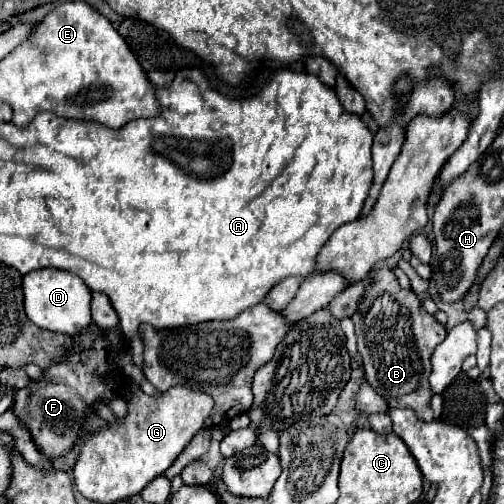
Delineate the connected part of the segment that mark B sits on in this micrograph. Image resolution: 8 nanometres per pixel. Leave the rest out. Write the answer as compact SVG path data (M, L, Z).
M379 267L375 287L363 295L359 309L353 313L357 349L363 359L367 383L389 403L389 407L409 407L421 421L431 421L431 397L435 395L429 385L433 349L445 339L447 329L429 315L421 299L413 291L399 287L391 269Z

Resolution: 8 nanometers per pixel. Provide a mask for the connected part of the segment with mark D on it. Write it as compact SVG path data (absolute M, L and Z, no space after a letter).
M37 269L23 277L23 295L25 295L25 313L41 329L77 335L91 323L91 291L89 287L73 273L57 269Z

